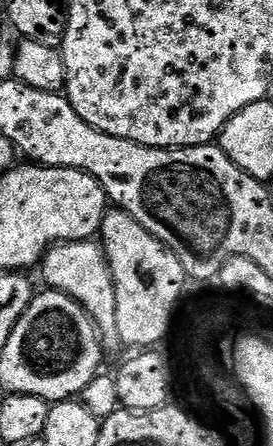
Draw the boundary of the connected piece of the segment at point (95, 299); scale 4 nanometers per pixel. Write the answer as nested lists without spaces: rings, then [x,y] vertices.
[[[96,241],[59,242],[45,253],[39,263],[41,278],[48,289],[58,290],[71,296],[91,316],[101,335],[101,345],[106,351],[122,349],[119,323],[115,317],[115,280],[111,276],[109,261],[105,251]]]

